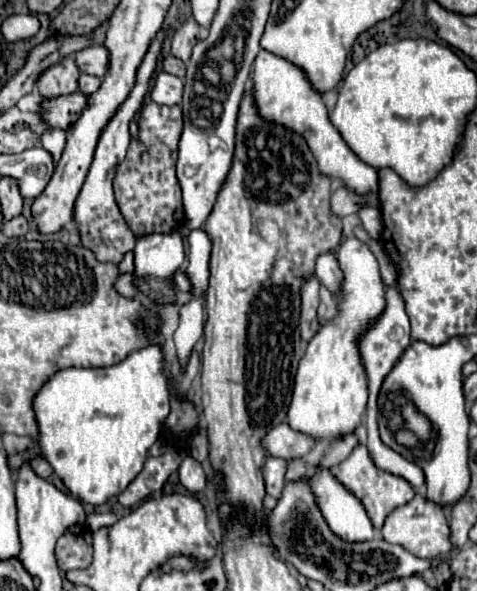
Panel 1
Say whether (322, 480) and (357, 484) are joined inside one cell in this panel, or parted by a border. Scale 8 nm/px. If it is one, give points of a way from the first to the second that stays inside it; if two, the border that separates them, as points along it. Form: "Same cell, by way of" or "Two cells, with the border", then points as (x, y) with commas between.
Two cells, with the border (330, 468), (331, 473), (363, 503), (374, 530), (378, 534)

